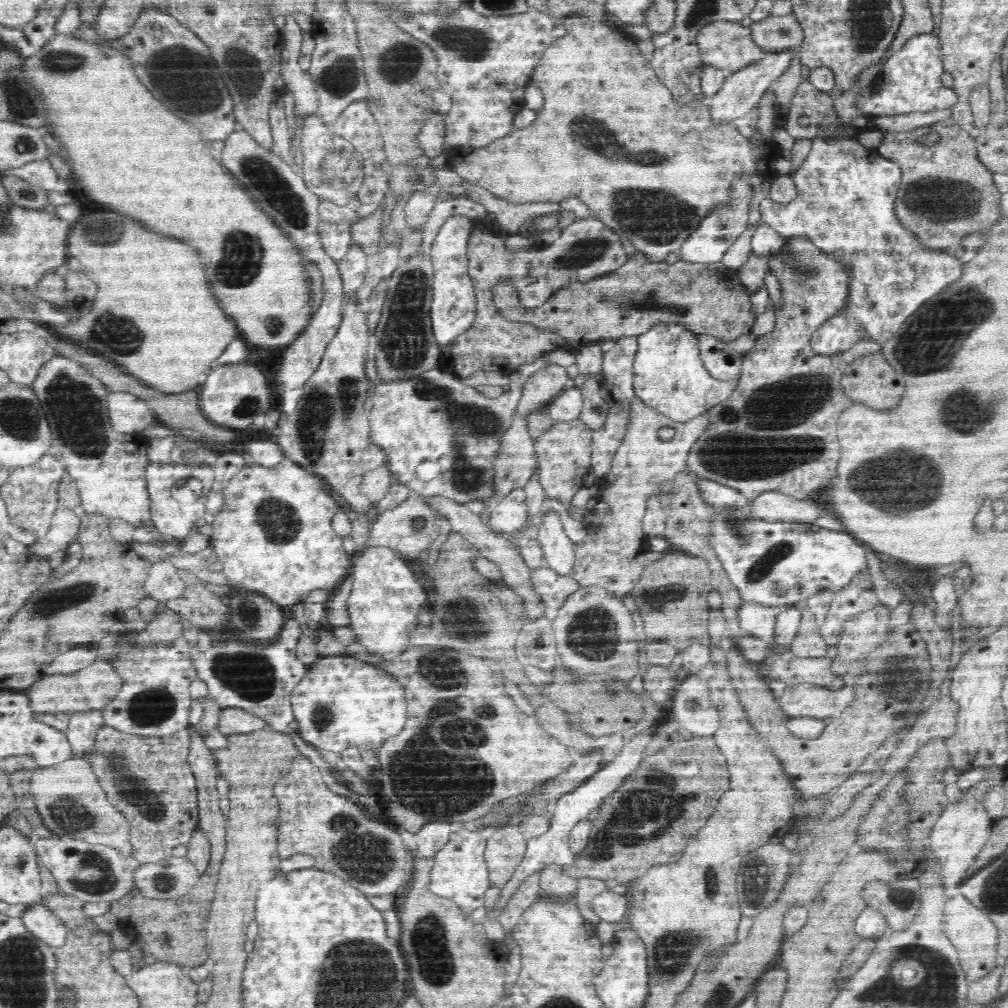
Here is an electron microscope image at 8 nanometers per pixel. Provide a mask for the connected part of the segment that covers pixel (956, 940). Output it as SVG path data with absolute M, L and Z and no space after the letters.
M956 896L946 902L943 911L942 932L947 936L949 942L958 948L960 956L960 966L966 975L969 983L984 978L996 968L996 944L998 944L998 934L996 926L990 922L982 910L978 910L974 904L970 904L964 896Z

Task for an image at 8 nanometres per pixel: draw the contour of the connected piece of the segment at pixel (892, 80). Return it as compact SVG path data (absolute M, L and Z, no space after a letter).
M933 33L917 34L901 46L898 53L892 54L882 70L873 78L873 81L859 92L853 105L866 117L892 116L898 114L908 114L911 112L928 112L938 109L951 108L958 102L958 93L947 87L941 79L945 73L941 58L940 39Z

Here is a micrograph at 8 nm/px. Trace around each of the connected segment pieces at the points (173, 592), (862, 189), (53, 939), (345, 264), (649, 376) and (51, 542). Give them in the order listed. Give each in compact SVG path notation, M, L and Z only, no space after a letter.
M156 562L151 566L150 576L146 580L147 596L156 599L163 605L170 598L182 597L184 581L178 575L178 569L171 562Z
M856 135L814 137L802 165L790 175L795 179L796 198L788 204L764 198L759 206L761 222L784 238L806 237L853 270L846 310L829 318L812 335L816 354L828 356L848 350L864 337L883 345L920 304L961 277L962 262L950 256L952 251L924 248L896 218L894 207L902 178L898 162L865 147Z
M41 902L31 904L21 919L26 928L51 949L64 946L68 932L66 926Z
M350 246L348 254L337 262L339 273L344 280L344 304L356 296L356 290L362 286L364 276L369 269L366 262L367 254L359 246Z
M675 322L656 324L648 332L640 334L637 339L638 352L634 356L633 368L635 397L640 398L646 406L658 410L658 413L664 414L664 416L676 422L688 421L702 414L707 414L710 408L723 403L734 393L738 382L722 381L712 377L701 359L697 335L686 330L684 326Z
M58 508L52 518L48 534L40 542L32 544L30 552L36 556L50 556L58 550L64 550L78 536L78 528L80 528L78 516L68 508Z

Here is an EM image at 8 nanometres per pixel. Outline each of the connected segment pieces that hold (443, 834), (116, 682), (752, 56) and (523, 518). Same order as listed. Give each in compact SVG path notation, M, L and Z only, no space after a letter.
M434 821L426 823L416 833L417 849L415 854L426 858L434 857L442 850L442 846L449 841L452 833L458 832L463 827L460 822Z
M98 658L94 664L90 664L84 670L78 670L76 674L52 674L42 678L38 684L30 688L30 706L34 706L36 712L86 712L86 710L102 710L118 694L122 686L122 680L112 670L108 662Z
M714 21L700 30L695 40L701 51L704 66L714 66L726 70L729 74L740 70L750 64L760 62L767 52L762 51L753 41L750 27L744 27L738 21Z
M512 490L498 506L491 509L490 526L506 534L520 534L528 526L528 505L524 490Z

